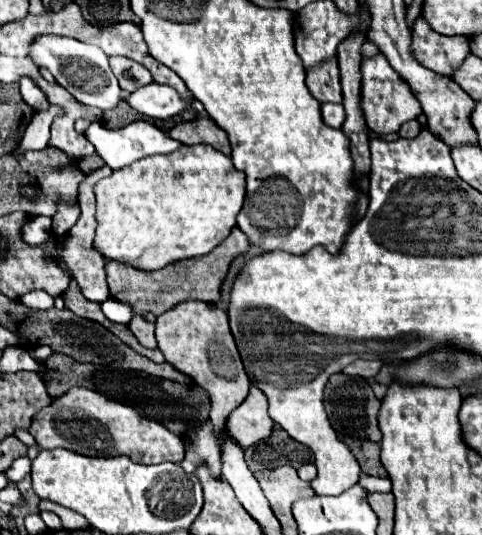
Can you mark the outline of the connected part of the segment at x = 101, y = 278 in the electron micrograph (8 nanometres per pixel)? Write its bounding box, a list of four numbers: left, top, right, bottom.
[63,167,113,301]

